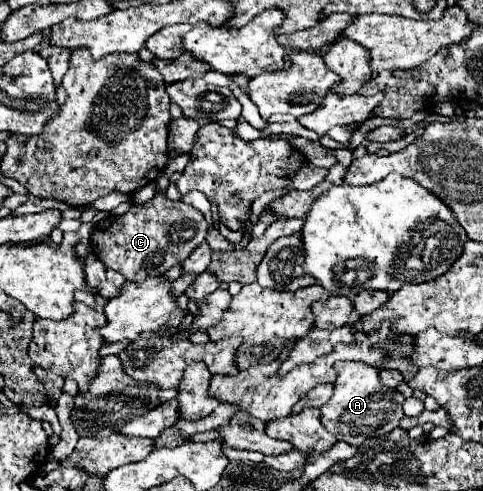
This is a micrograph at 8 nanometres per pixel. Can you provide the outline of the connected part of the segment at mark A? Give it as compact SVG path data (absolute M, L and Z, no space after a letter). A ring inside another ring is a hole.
M339 362L333 388L335 390L331 400L321 406L321 424L337 440L343 440L351 446L359 446L367 438L391 432L403 418L401 406L405 398L397 390L381 384L377 368L371 368L363 362Z

